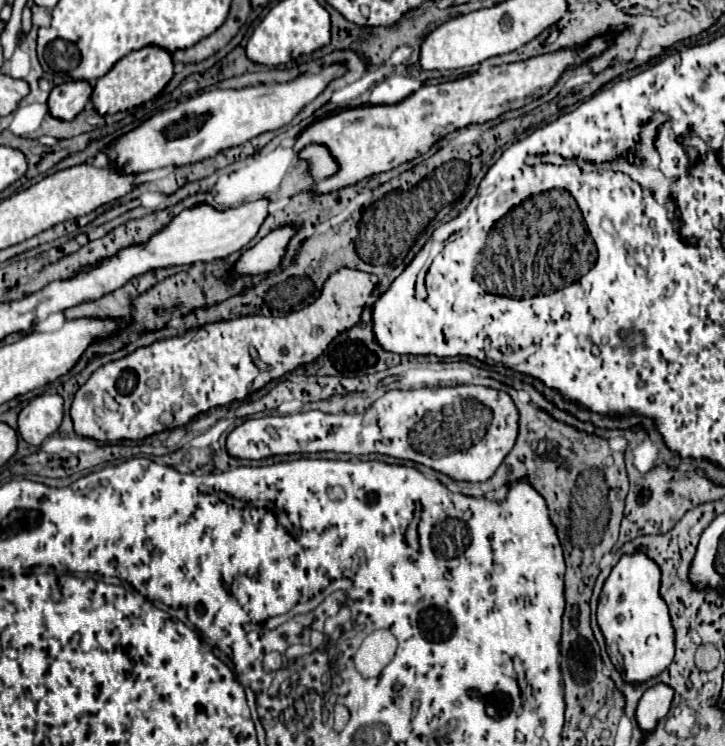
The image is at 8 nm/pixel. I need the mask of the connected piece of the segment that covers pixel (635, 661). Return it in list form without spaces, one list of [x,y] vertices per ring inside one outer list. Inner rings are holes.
[[[636,550],[624,554],[604,582],[598,602],[598,624],[606,638],[608,654],[624,672],[624,678],[634,684],[658,676],[674,660],[676,630],[672,626],[668,604],[660,596],[660,578],[660,566],[644,552]]]

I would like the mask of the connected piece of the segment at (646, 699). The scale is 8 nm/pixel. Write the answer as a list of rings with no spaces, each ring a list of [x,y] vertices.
[[[658,682],[650,686],[636,710],[636,722],[642,730],[654,730],[658,720],[664,718],[670,710],[670,704],[674,700],[674,688],[670,684]]]

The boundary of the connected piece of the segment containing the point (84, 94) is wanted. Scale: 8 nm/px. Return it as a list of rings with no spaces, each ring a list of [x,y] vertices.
[[[70,80],[54,86],[48,98],[48,110],[54,118],[72,120],[78,116],[92,96],[92,86],[86,80]]]

